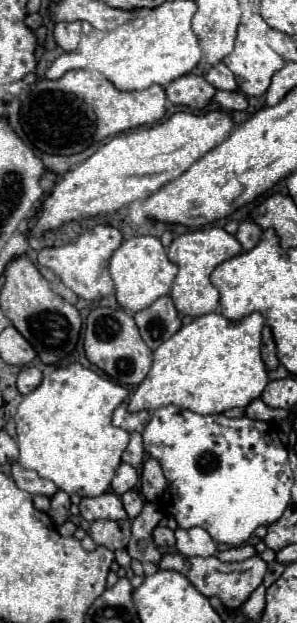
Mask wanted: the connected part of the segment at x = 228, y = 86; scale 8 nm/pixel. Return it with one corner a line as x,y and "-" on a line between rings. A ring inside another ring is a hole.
224,62
212,66
206,74
206,80
216,88
216,90
236,90
236,78
232,76
232,72
228,70
228,66

